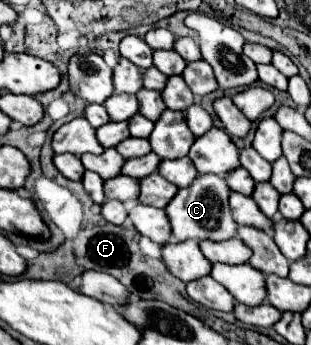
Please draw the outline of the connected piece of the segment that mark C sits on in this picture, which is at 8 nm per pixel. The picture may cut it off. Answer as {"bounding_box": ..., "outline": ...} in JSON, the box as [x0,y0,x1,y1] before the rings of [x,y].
{"bounding_box":[165,174,237,242],"outline":[[[201,174],[195,178],[195,184],[177,192],[175,200],[165,208],[175,242],[185,240],[213,240],[223,242],[237,236],[237,224],[233,224],[231,208],[229,208],[229,194],[231,188],[227,186],[225,178],[217,174]]]}

